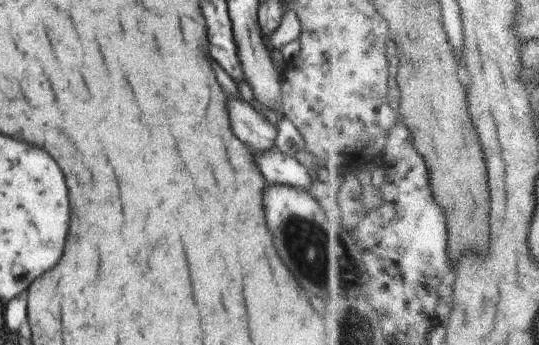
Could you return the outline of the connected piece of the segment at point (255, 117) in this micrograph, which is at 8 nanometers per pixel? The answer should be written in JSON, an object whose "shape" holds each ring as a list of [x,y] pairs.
{"shape":[[[248,94],[240,100],[230,100],[230,118],[234,134],[254,152],[266,152],[275,148],[277,128],[270,121],[265,121],[262,113],[250,105]]]}

